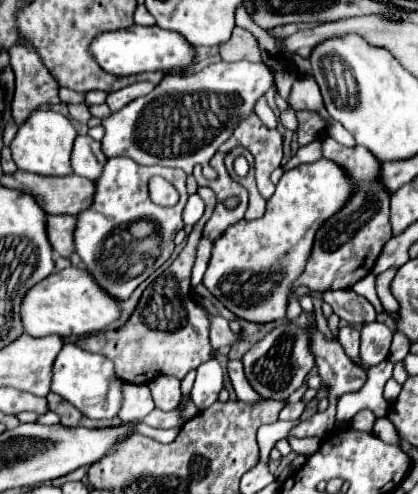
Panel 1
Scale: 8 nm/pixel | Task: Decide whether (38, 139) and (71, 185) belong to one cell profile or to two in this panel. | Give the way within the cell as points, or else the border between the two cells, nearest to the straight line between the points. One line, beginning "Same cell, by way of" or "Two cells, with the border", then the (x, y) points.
Two cells, with the border (18, 169), (25, 172), (38, 174), (39, 176), (63, 177), (70, 176), (74, 173)

